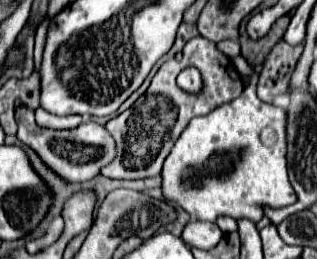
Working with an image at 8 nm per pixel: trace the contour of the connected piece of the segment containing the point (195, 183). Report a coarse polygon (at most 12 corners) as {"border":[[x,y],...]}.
{"border":[[242,96],[194,118],[162,194],[196,220],[296,202],[286,112]]}

